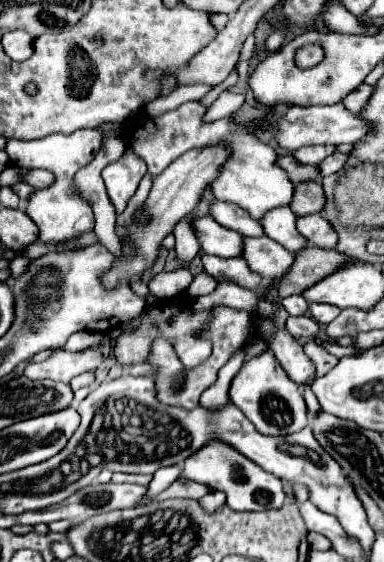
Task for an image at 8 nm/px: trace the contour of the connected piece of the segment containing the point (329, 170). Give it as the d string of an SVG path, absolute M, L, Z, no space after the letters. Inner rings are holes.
M335 152L333 156L327 156L327 160L325 160L325 162L317 164L317 168L319 168L321 176L329 176L329 174L333 174L333 172L341 170L341 168L345 166L347 158L349 158L349 154L341 154L341 152Z

